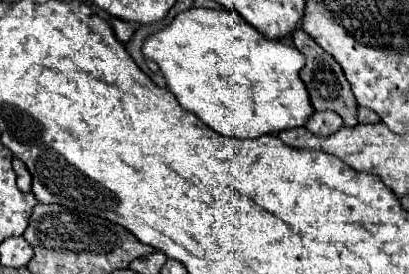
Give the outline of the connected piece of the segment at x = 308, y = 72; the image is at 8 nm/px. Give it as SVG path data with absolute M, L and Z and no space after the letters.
M301 28L295 30L291 38L293 38L295 48L305 54L305 66L301 68L299 76L301 76L303 84L307 86L307 92L309 92L313 108L315 110L333 110L333 112L337 112L343 118L345 126L349 126L349 128L355 126L359 122L357 120L357 108L359 108L359 104L357 104L357 100L355 100L355 96L351 92L351 86L349 86L349 82L347 82L341 66L321 46L317 46L315 40L309 34L305 34Z

